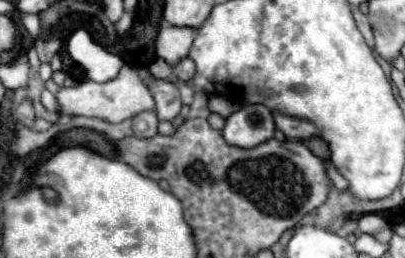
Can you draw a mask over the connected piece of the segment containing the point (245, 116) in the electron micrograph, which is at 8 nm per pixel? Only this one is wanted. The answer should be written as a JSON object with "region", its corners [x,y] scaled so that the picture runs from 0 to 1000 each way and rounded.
{"region":[[[605,407],[560,453],[551,531],[565,562],[620,578],[674,531],[679,477],[654,407]]]}

